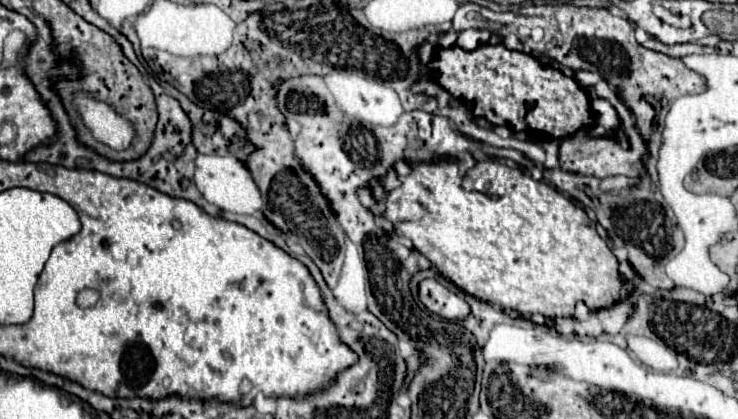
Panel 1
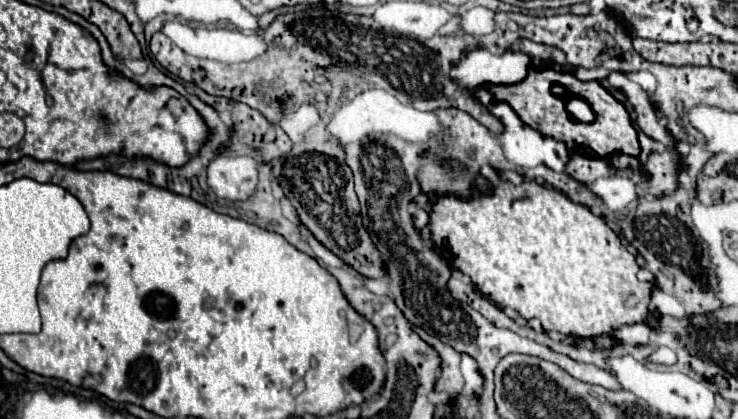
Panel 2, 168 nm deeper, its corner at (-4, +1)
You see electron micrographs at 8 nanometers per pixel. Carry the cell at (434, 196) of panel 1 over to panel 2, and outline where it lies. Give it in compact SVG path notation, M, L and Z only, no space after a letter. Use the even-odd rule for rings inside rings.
M505 180L501 186L489 188L489 194L479 196L461 198L455 194L441 194L431 200L427 228L431 242L439 250L443 250L443 244L451 248L447 262L455 270L467 274L481 294L503 308L515 308L527 320L539 318L547 332L557 330L587 340L611 334L627 324L645 322L647 318L651 284L637 280L639 266L635 256L629 254L619 236L587 206L535 180L525 180L517 186Z

